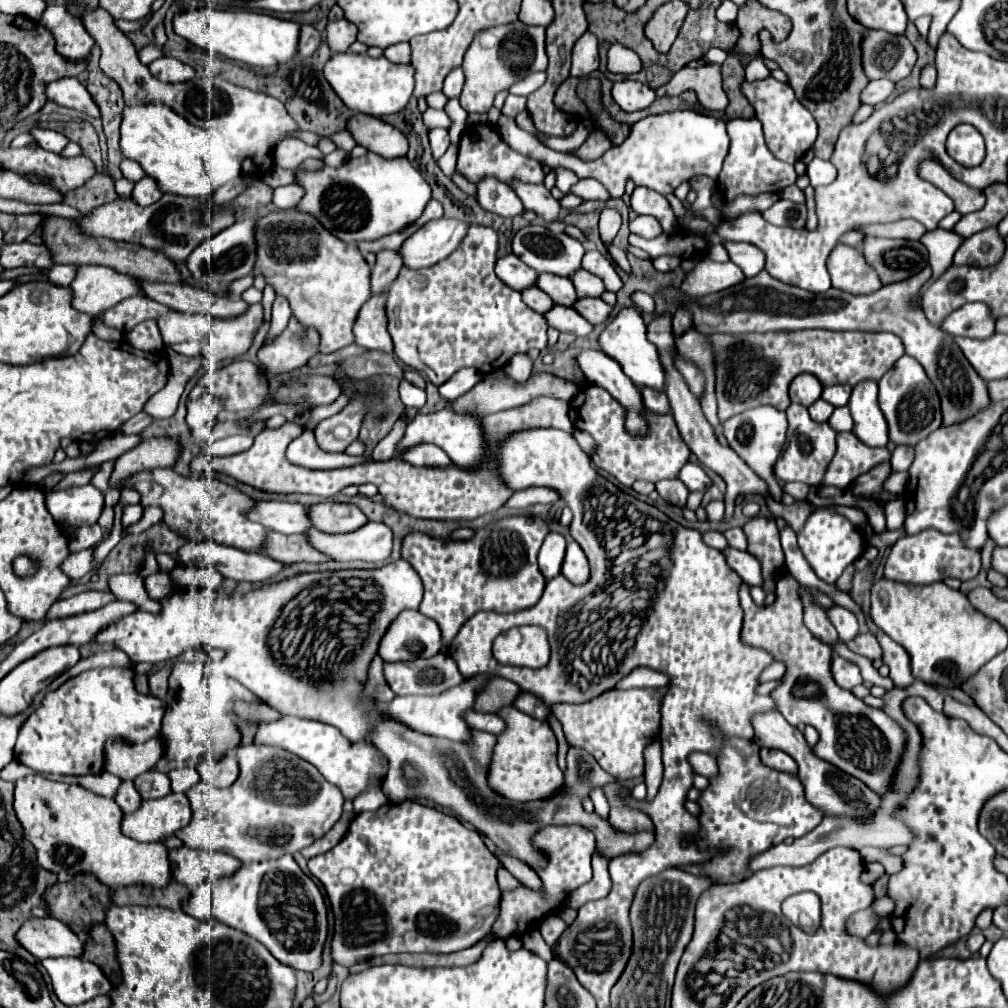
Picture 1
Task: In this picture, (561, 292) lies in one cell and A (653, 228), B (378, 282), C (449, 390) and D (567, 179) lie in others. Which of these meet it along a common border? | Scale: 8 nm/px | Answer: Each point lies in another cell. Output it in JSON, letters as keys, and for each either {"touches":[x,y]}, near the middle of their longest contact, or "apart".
{"A":"apart","B":"apart","C":"apart","D":"apart"}

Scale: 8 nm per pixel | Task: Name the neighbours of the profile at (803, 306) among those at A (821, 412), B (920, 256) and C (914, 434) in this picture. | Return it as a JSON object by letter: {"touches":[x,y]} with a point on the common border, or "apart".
{"A":"apart","B":{"touches":[906,278]},"C":{"touches":[932,383]}}

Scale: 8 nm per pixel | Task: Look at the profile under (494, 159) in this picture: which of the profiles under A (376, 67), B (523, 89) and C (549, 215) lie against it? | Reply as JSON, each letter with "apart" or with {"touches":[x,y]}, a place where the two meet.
{"A":"apart","B":"apart","C":{"touches":[525,183]}}

